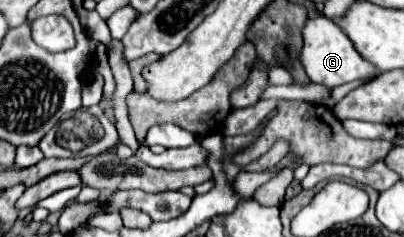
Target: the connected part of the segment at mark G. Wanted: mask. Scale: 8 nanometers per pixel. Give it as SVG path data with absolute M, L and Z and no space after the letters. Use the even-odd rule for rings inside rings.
M326 17L308 19L302 29L302 37L304 37L304 45L300 51L300 63L306 69L312 83L322 83L322 85L334 89L342 83L376 75L376 69L366 59L362 59L362 55L358 55L358 51L350 43L350 39L330 19L326 19Z

